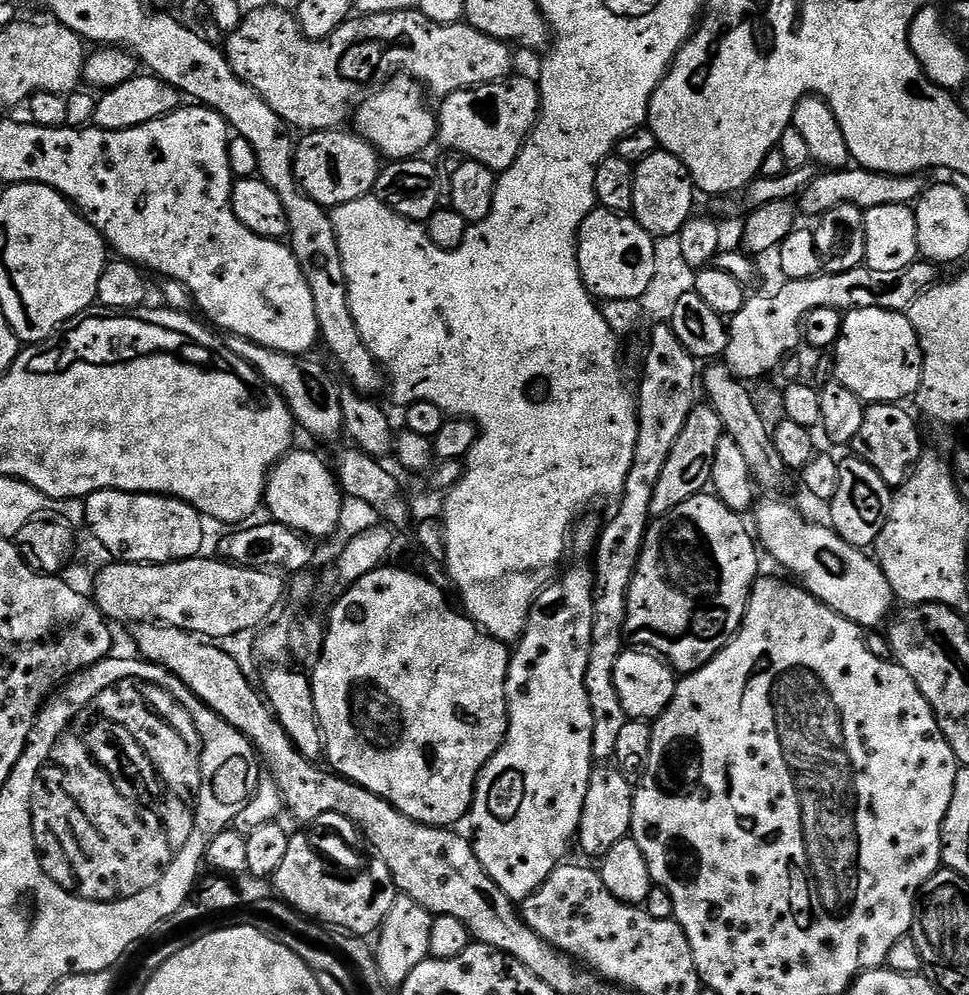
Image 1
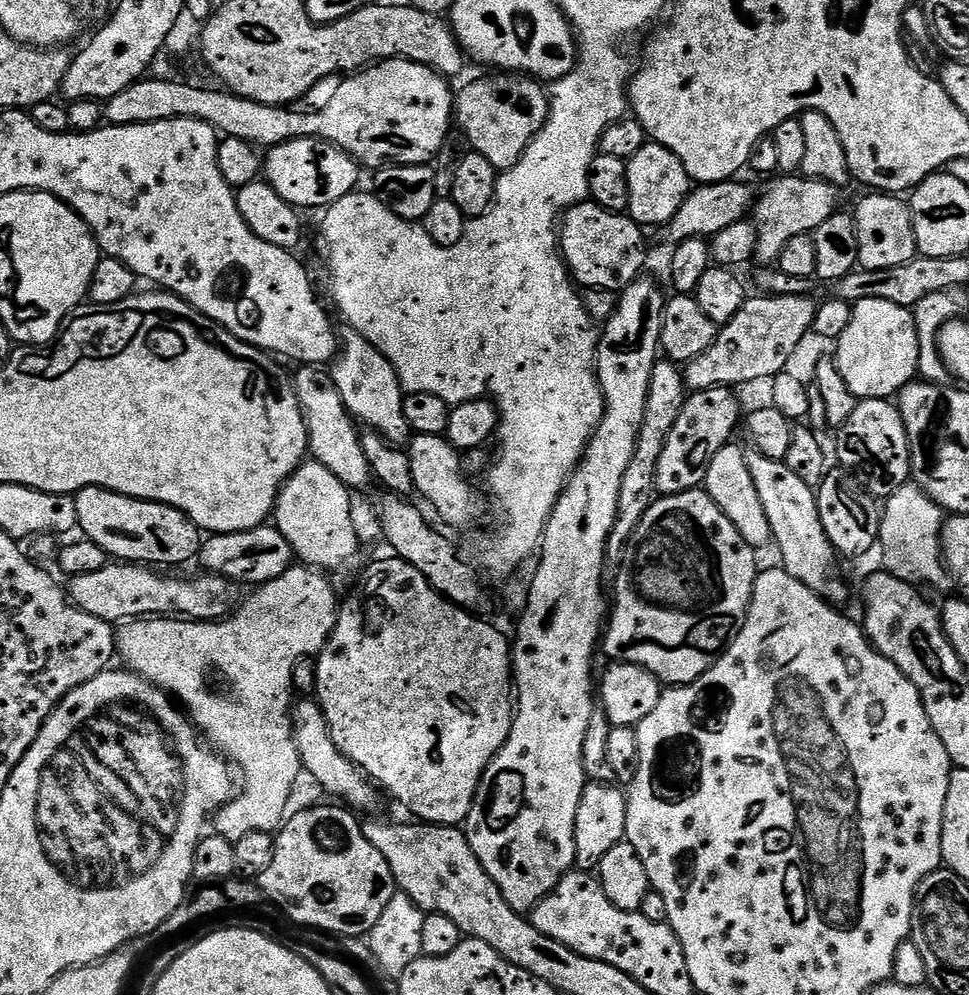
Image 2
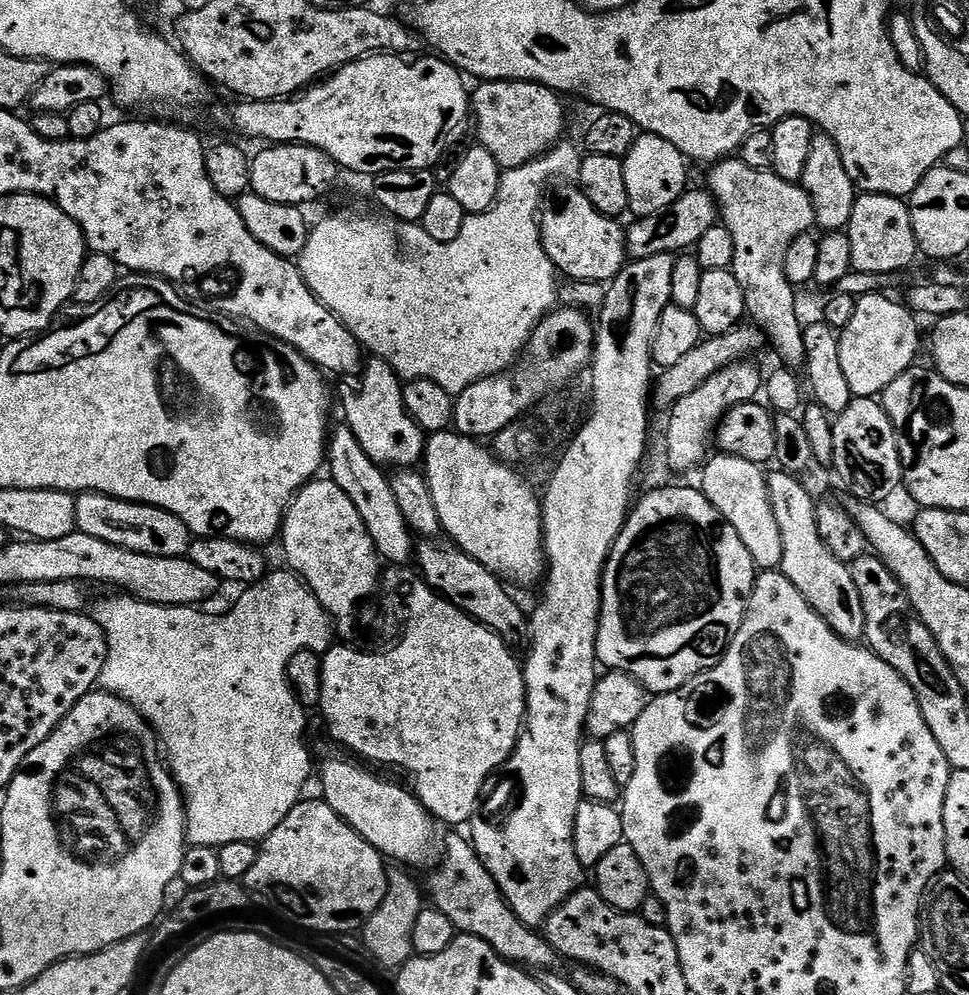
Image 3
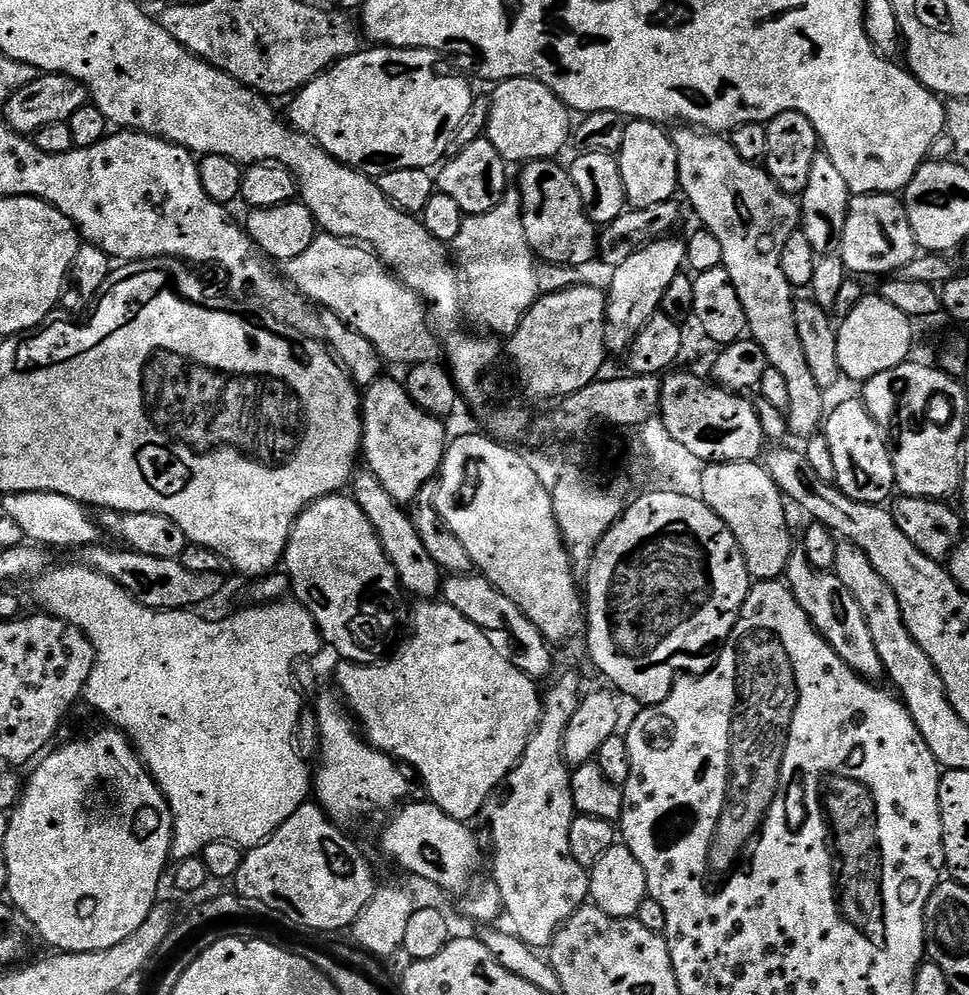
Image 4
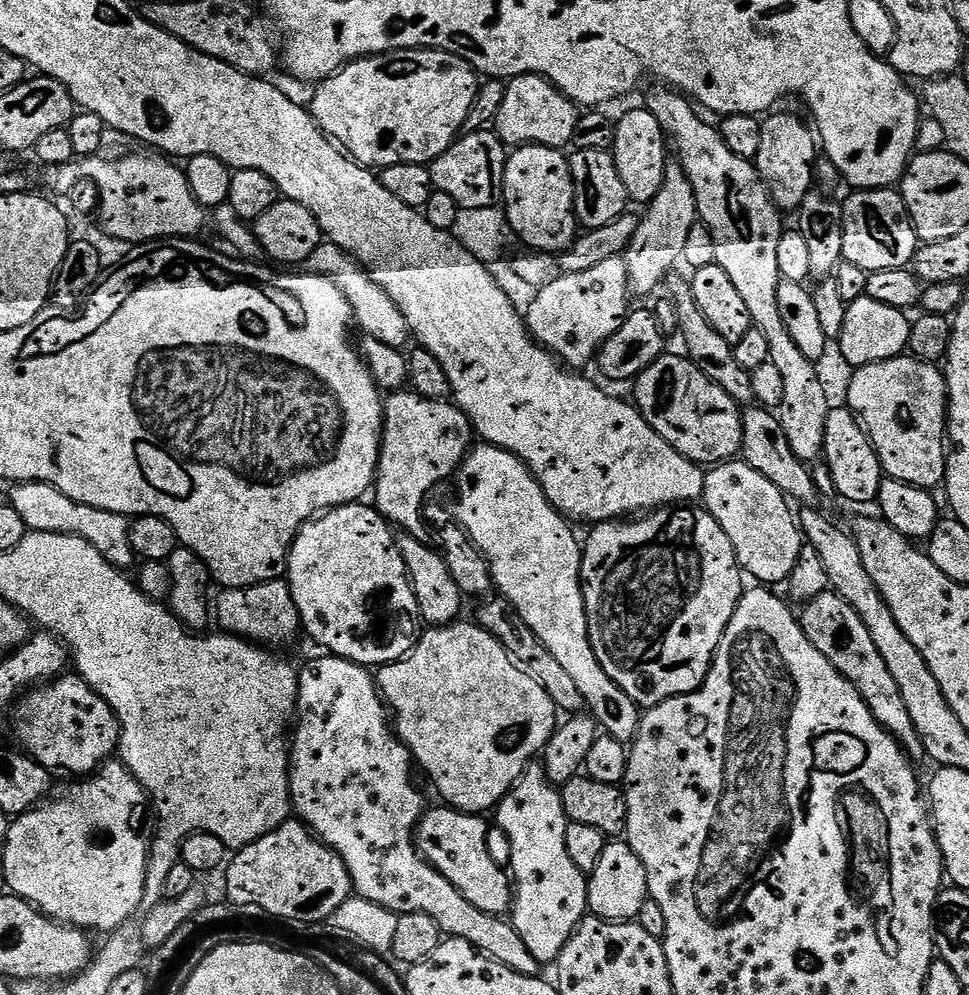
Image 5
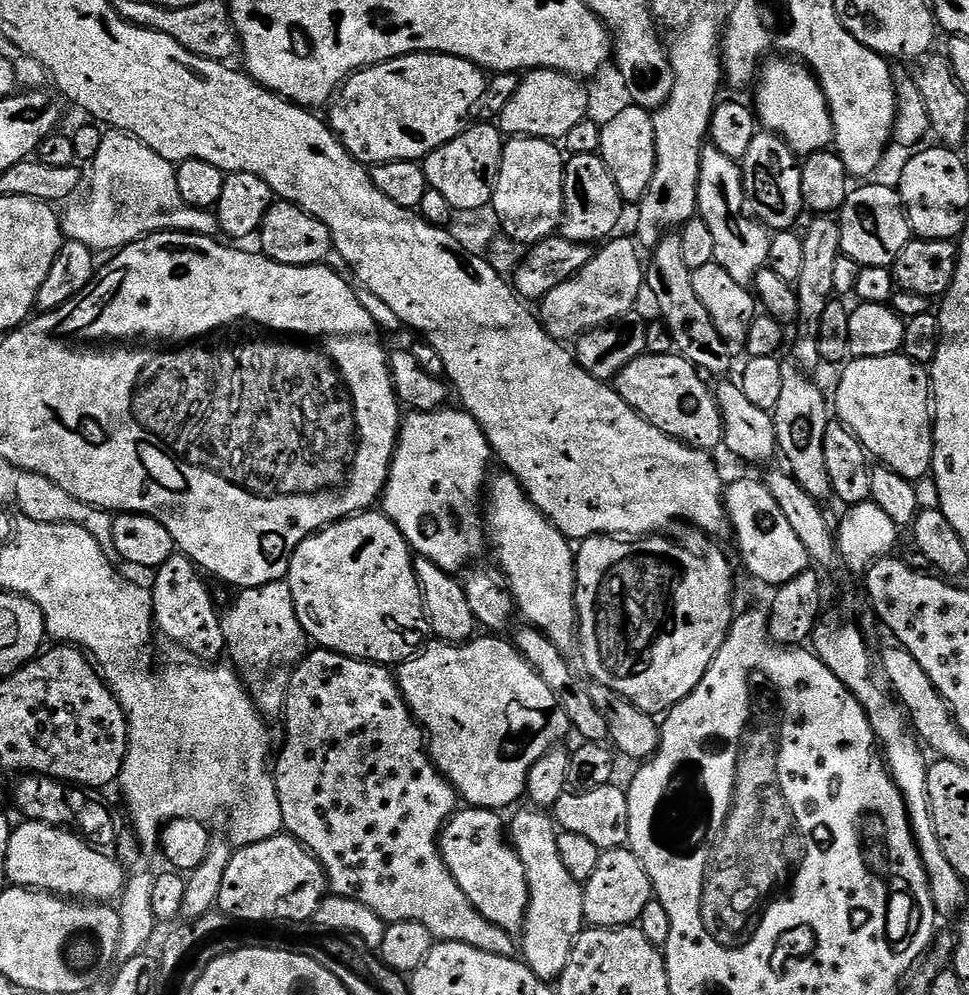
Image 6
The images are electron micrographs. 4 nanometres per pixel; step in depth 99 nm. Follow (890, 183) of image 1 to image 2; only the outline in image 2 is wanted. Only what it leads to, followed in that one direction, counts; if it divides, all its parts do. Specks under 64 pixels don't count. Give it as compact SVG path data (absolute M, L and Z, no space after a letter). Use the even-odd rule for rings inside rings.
M784 174L781 180L773 179L764 197L754 204L754 223L756 225L756 254L760 262L779 261L782 246L790 242L790 238L798 238L815 233L826 218L830 218L838 210L836 204L837 185L827 184L821 180L810 180L803 174Z

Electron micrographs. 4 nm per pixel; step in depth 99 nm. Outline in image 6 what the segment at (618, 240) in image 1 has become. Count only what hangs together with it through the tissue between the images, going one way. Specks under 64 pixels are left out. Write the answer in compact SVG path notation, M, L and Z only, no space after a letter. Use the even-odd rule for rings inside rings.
M518 136L505 143L491 203L503 235L531 246L559 229L564 216L565 163L565 153L550 140Z

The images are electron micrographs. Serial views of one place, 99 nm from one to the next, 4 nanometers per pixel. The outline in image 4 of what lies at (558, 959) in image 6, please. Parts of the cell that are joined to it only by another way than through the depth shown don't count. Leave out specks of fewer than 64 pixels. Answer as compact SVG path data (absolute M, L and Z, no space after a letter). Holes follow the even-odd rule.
M572 672L558 676L547 685L548 692L546 688L543 693L540 723L536 725L536 732L530 738L522 758L516 764L514 771L488 797L487 802L487 807L490 809L487 813L488 824L492 827L493 873L491 872L491 875L502 894L506 920L508 916L509 922L512 923L511 931L518 938L522 938L522 942L537 950L547 949L555 938L556 931L575 912L584 907L589 899L589 869L578 866L578 862L574 862L574 854L570 854L570 826L578 813L570 790L572 781L570 765L564 760L562 750L564 731L570 718L574 718L574 710L578 710L582 687L580 688L579 678Z

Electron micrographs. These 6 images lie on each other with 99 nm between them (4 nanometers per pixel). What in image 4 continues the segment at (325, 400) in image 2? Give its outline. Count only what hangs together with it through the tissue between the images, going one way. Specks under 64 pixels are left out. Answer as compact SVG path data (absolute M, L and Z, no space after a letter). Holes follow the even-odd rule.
M367 470L357 471L356 475L352 477L350 495L358 502L358 506L362 506L366 518L370 518L370 526L374 526L374 530L382 542L382 550L386 550L386 558L390 558L390 562L398 574L401 589L409 597L439 597L442 592L442 569L438 566L438 562L434 562L434 558L430 558L426 546L422 546L422 538L418 538L418 530L414 530L411 515L397 500L390 498L390 494L384 489L382 482L378 482L378 478L374 478L374 474Z

